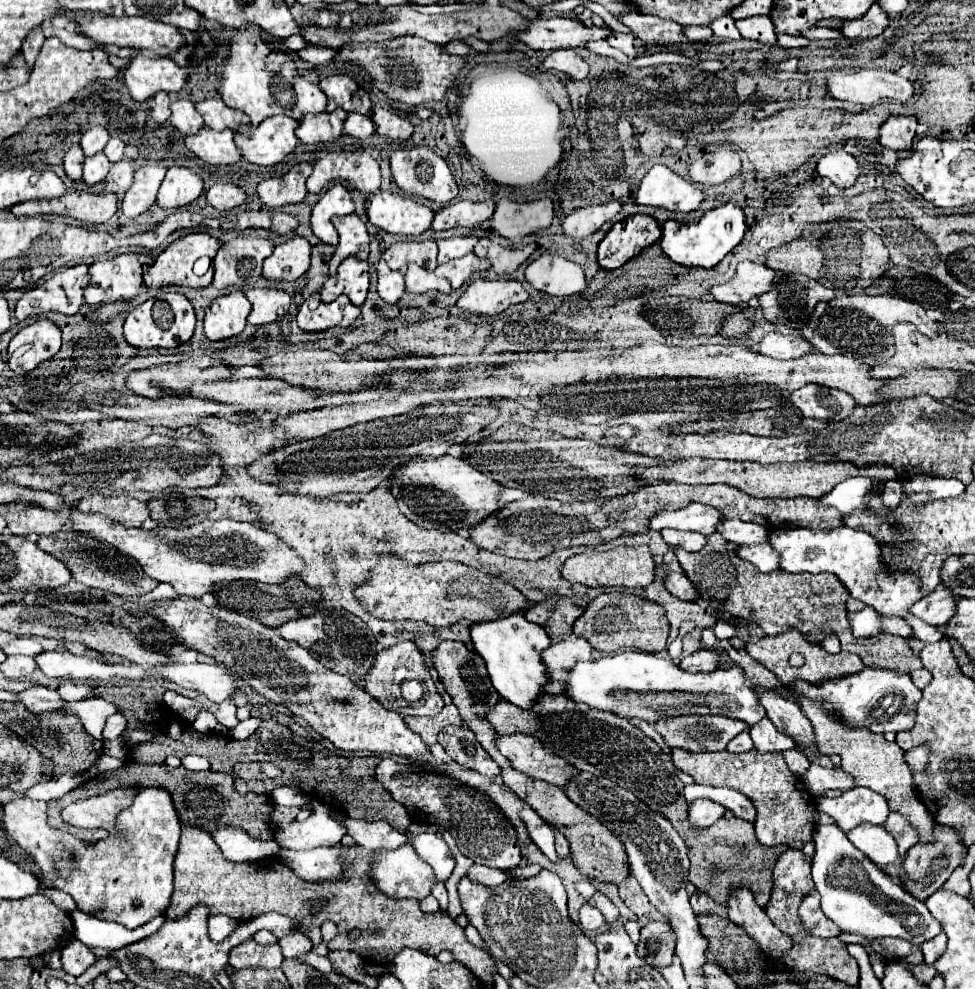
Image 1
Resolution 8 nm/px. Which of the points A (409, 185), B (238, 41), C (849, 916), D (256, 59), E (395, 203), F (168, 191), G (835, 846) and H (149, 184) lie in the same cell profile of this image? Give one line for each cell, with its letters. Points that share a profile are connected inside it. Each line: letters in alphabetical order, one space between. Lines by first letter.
A
B D
C G
E
F
H

